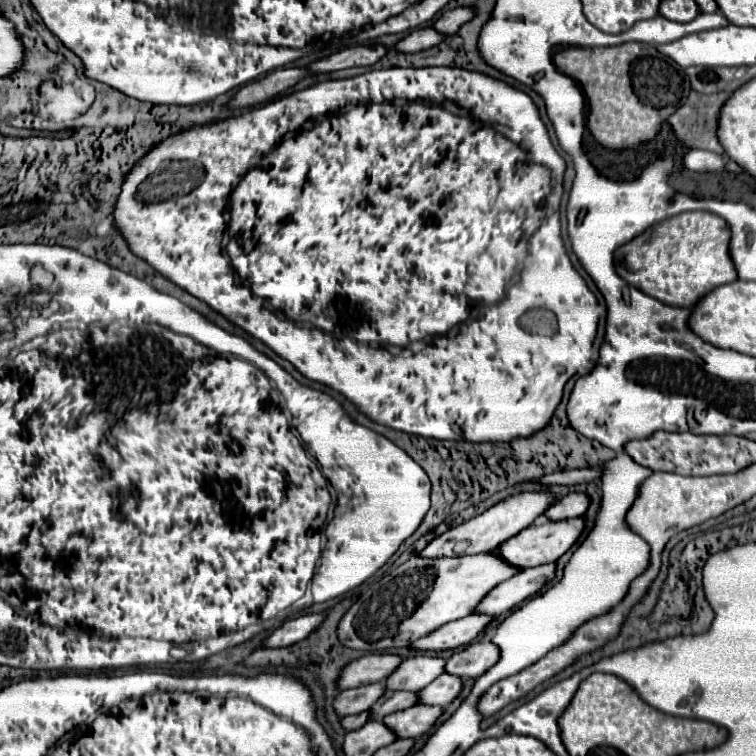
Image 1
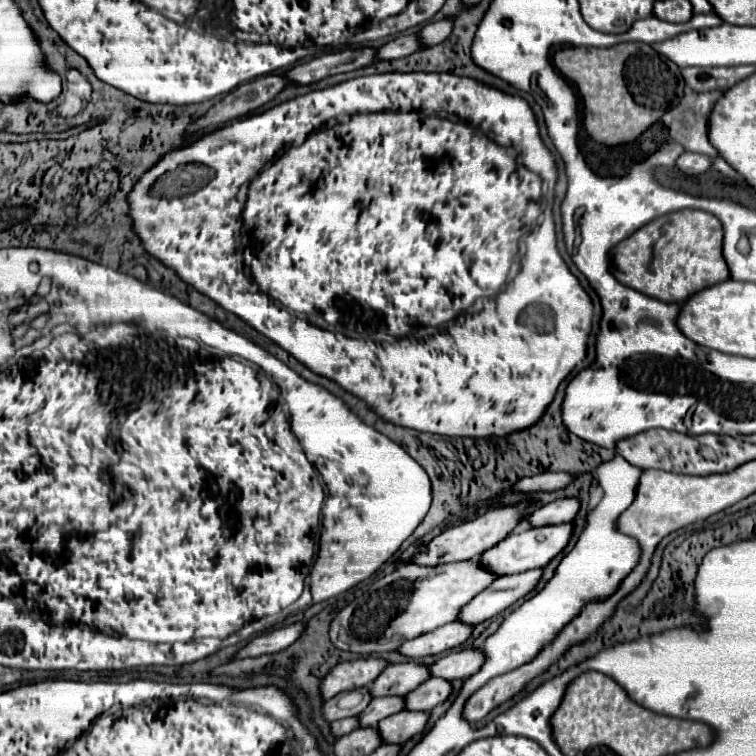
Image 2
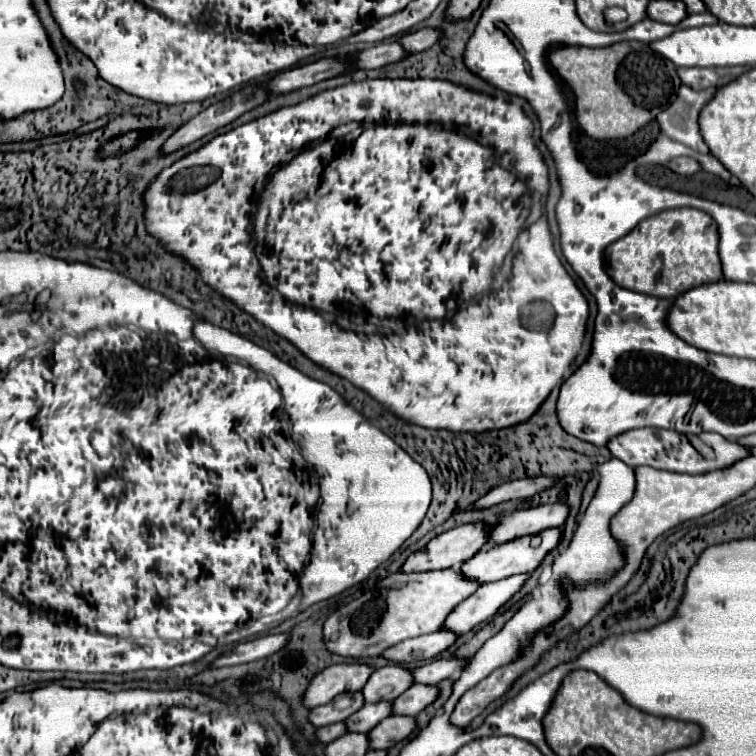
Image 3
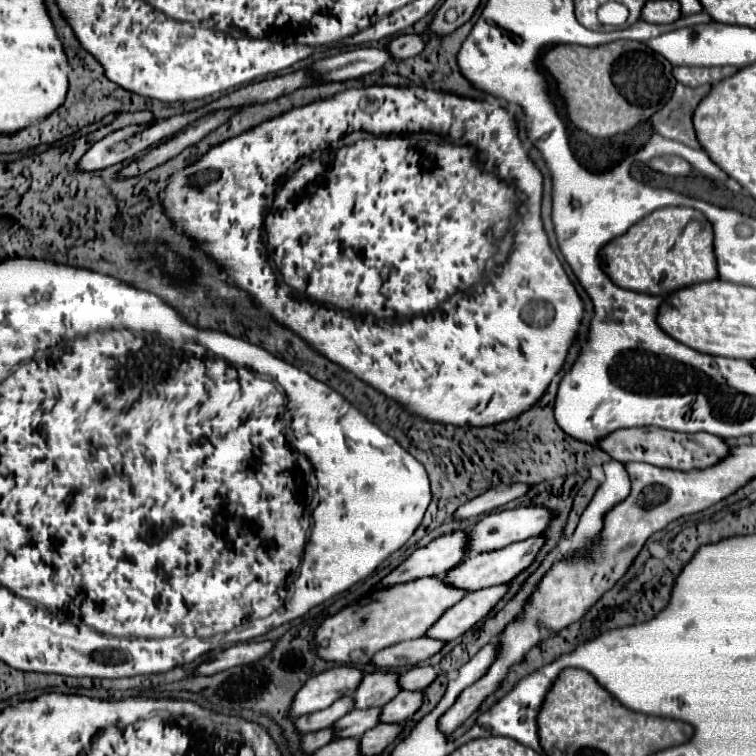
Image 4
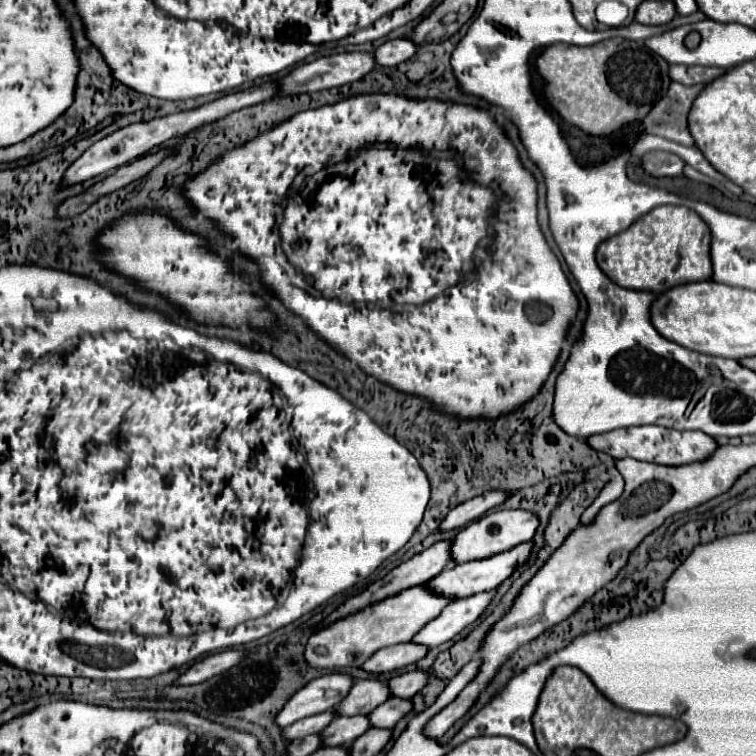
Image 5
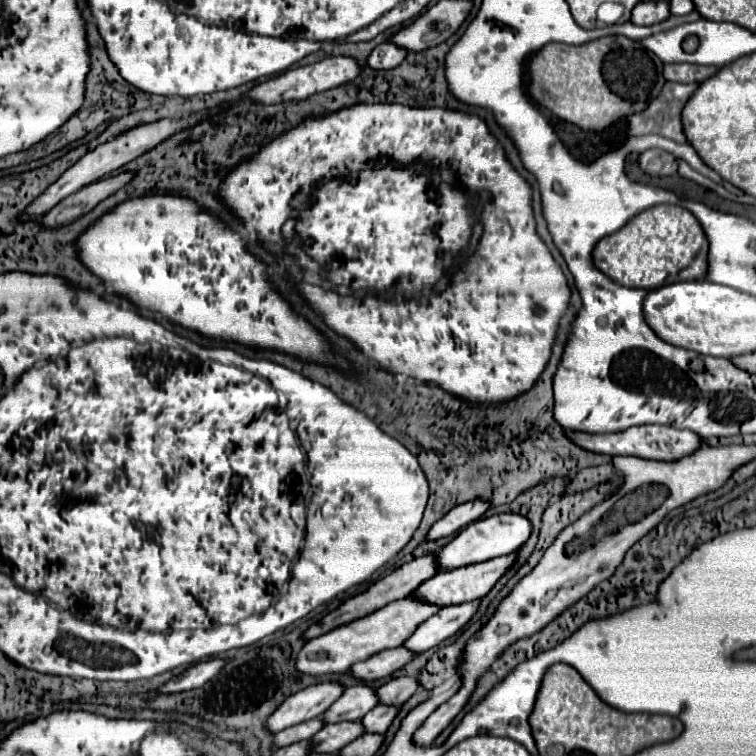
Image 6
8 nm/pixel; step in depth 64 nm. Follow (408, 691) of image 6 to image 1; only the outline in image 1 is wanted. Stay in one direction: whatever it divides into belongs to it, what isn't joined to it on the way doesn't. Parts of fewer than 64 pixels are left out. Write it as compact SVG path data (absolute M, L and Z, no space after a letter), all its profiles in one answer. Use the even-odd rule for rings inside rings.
M486 640L486 642L474 642L468 648L456 652L448 658L446 672L464 676L464 678L478 678L482 676L492 664L498 660L498 648Z

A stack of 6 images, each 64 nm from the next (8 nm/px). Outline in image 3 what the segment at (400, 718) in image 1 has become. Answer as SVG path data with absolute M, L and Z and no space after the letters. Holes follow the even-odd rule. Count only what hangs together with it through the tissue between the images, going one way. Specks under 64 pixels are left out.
M388 716L384 718L368 736L372 740L372 750L388 750L394 744L406 740L416 728L416 718L412 716Z

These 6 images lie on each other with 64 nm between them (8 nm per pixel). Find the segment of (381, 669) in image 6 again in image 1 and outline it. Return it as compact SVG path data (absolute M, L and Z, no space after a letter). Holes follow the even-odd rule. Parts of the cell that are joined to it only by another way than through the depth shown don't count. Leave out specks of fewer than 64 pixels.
M470 614L460 620L444 624L430 636L416 640L412 646L416 650L436 650L436 652L468 646L492 620L494 616L488 616L488 614Z

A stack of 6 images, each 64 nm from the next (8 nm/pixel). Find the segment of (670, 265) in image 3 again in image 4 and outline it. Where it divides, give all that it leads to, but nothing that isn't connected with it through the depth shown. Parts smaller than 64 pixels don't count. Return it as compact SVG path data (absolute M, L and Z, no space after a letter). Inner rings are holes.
M660 208L634 224L626 234L608 242L600 250L600 264L620 288L668 296L680 288L718 278L714 230L710 220L694 208Z

